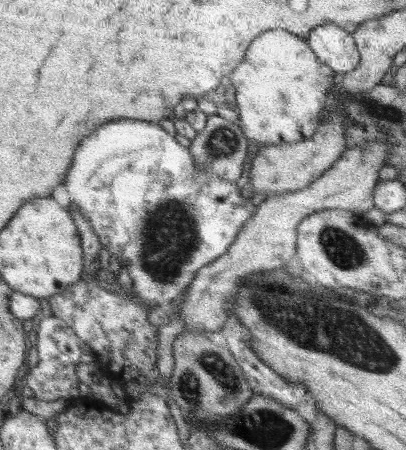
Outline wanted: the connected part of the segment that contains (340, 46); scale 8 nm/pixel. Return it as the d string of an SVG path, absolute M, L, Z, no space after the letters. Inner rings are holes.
M337 24L317 26L307 36L312 50L321 62L327 63L340 76L360 64L360 52L350 32Z

